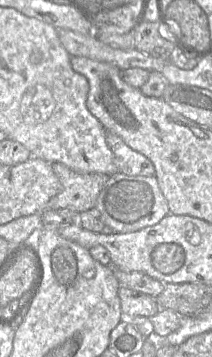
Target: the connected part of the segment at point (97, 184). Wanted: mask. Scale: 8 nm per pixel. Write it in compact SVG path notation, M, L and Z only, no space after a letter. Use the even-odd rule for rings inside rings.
M51 163L53 171L62 184L62 191L50 199L46 209L72 209L81 213L95 208L98 196L108 181L110 175L101 173L81 174L77 173L62 163Z

